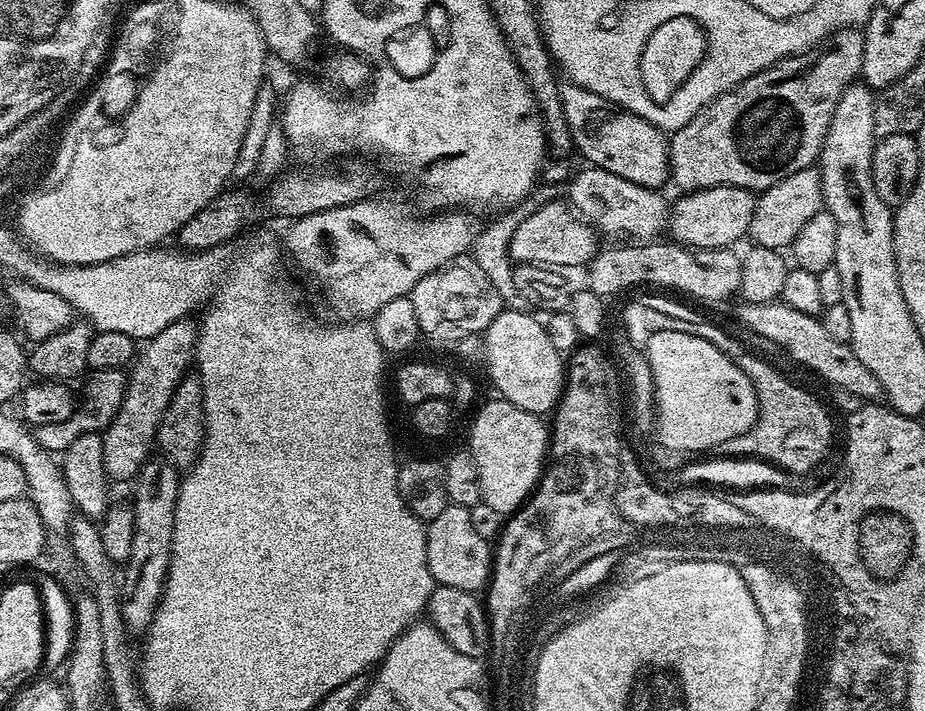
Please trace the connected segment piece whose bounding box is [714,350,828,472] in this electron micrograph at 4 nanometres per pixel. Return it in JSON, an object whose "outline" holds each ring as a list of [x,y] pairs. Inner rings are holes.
{"outline":[[[749,350],[744,356],[728,356],[743,370],[746,378],[750,378],[756,391],[758,414],[754,426],[746,430],[746,434],[722,442],[715,448],[715,455],[722,459],[752,457],[776,464],[788,472],[803,472],[824,452],[828,443],[828,420],[825,420],[824,412],[804,392],[797,391],[795,379],[787,380],[774,365],[756,356],[755,351]]]}

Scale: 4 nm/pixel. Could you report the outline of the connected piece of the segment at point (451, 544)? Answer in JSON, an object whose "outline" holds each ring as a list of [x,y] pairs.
{"outline":[[[449,502],[438,518],[427,521],[426,558],[430,574],[437,585],[454,586],[458,590],[479,593],[489,583],[494,552],[489,541],[483,540],[470,522],[470,508]]]}

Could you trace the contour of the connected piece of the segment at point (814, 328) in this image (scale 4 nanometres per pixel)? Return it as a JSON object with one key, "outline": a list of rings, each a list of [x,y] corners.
{"outline":[[[744,302],[741,303],[740,320],[756,336],[777,344],[784,352],[789,352],[797,365],[808,361],[808,364],[832,380],[840,381],[846,385],[846,390],[853,397],[861,396],[864,402],[876,402],[881,399],[880,383],[862,362],[854,354],[851,343],[843,344],[830,334],[826,334],[826,326],[823,319],[802,314],[802,310],[794,310],[794,306],[786,306],[783,302]]]}

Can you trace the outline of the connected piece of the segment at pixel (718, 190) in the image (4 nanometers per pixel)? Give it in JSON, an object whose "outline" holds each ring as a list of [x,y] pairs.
{"outline":[[[719,184],[697,192],[681,195],[677,204],[670,208],[667,231],[677,244],[690,248],[726,248],[735,245],[735,240],[748,236],[748,227],[754,218],[757,193],[749,188]]]}

